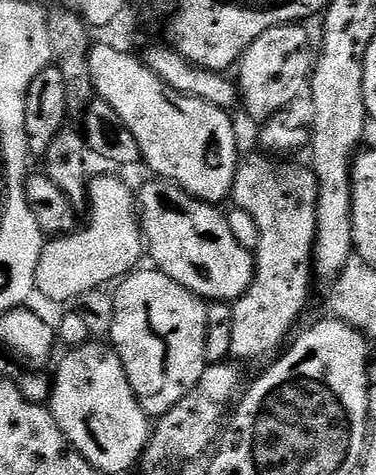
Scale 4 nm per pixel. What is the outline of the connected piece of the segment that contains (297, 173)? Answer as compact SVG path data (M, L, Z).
M260 154L244 156L238 162L231 192L232 206L245 211L257 230L253 280L231 307L229 354L234 360L272 356L272 351L290 338L289 330L309 293L313 238L317 234L317 182L312 166L280 163L280 158Z

